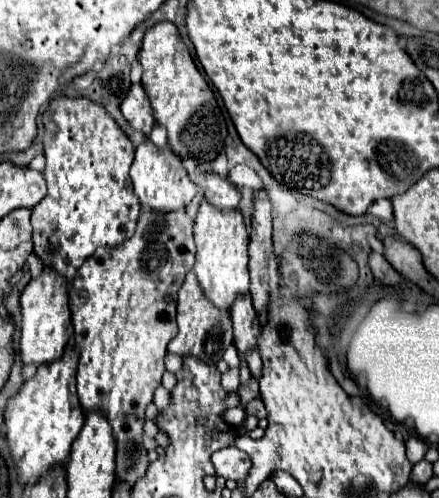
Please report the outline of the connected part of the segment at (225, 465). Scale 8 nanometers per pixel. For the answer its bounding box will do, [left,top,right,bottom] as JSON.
[212,447,250,479]

